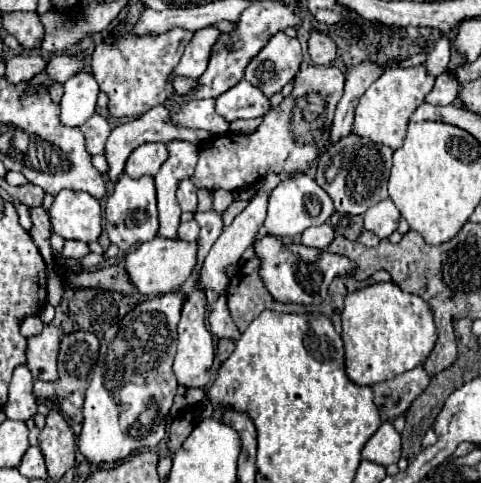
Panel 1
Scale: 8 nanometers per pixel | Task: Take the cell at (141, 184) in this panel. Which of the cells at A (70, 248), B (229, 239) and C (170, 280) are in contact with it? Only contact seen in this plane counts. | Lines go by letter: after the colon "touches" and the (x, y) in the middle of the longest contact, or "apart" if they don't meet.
A: apart
B: apart
C: touches (141, 244)

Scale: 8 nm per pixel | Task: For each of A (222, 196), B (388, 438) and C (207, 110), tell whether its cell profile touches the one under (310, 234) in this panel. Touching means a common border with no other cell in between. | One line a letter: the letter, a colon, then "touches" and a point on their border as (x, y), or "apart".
A: apart
B: apart
C: apart

